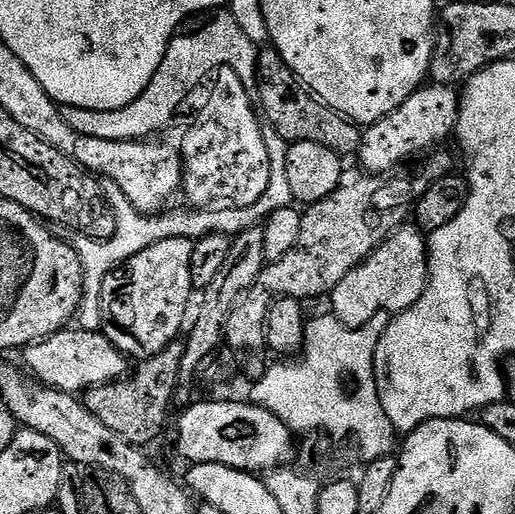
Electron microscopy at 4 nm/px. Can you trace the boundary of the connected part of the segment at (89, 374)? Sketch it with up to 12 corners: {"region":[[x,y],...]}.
{"region":[[65,328],[23,351],[37,382],[80,396],[129,373],[103,332]]}

